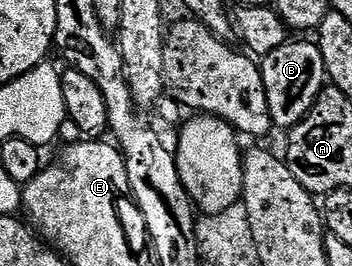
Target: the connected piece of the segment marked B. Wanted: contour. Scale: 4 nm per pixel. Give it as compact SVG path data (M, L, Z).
M290 40L260 61L264 89L267 90L268 112L276 129L291 130L303 120L326 87L328 76L322 51L314 41Z

